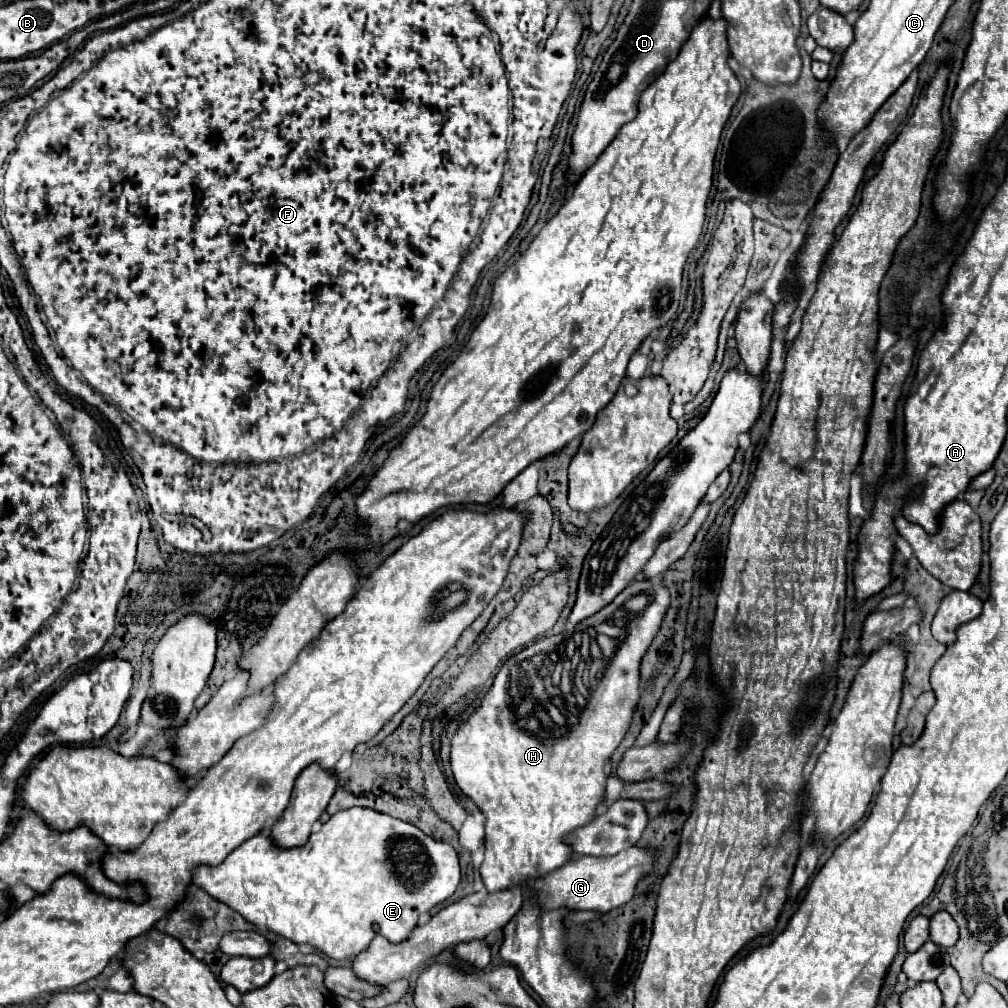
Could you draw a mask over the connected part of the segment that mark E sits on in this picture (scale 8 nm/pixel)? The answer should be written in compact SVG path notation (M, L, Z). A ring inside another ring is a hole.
M362 807L334 813L302 847L280 849L266 833L258 833L234 849L218 867L198 867L194 873L194 885L236 909L260 931L272 931L296 945L312 945L330 959L356 957L376 935L392 943L406 941L418 917L428 913L436 903L446 901L458 883L460 865L452 845L434 841L410 823Z

